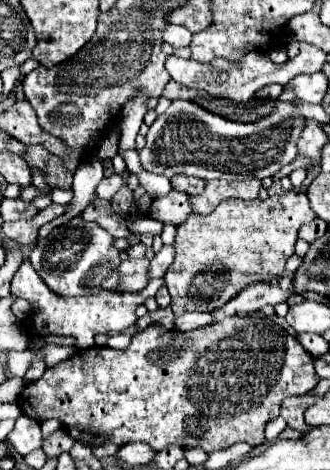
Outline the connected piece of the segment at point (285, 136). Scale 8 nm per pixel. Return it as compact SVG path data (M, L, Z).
M174 100L166 114L158 116L146 134L146 146L140 150L144 170L172 178L176 174L202 180L264 180L294 160L294 144L302 134L306 118L290 102L276 102L270 116L252 124L234 122L204 110L188 100Z

